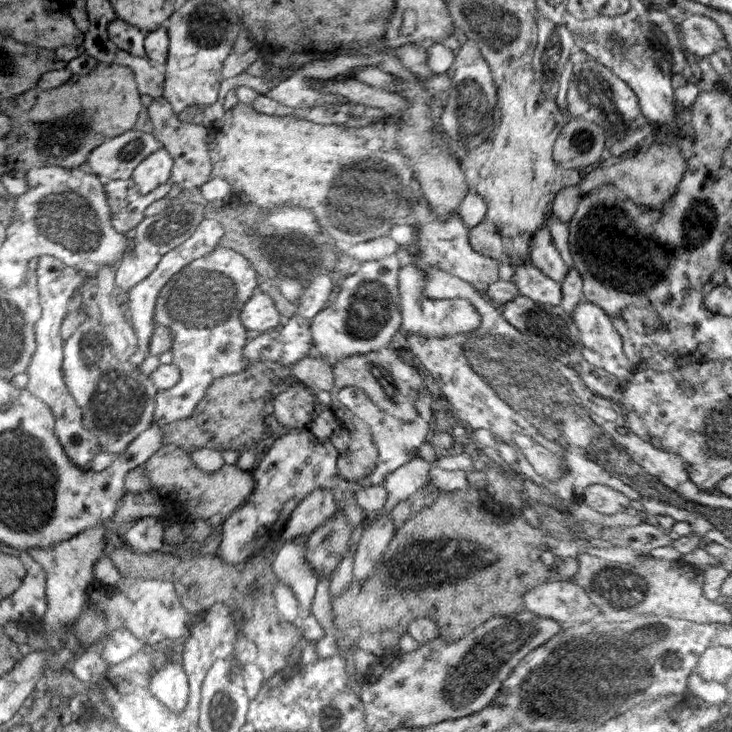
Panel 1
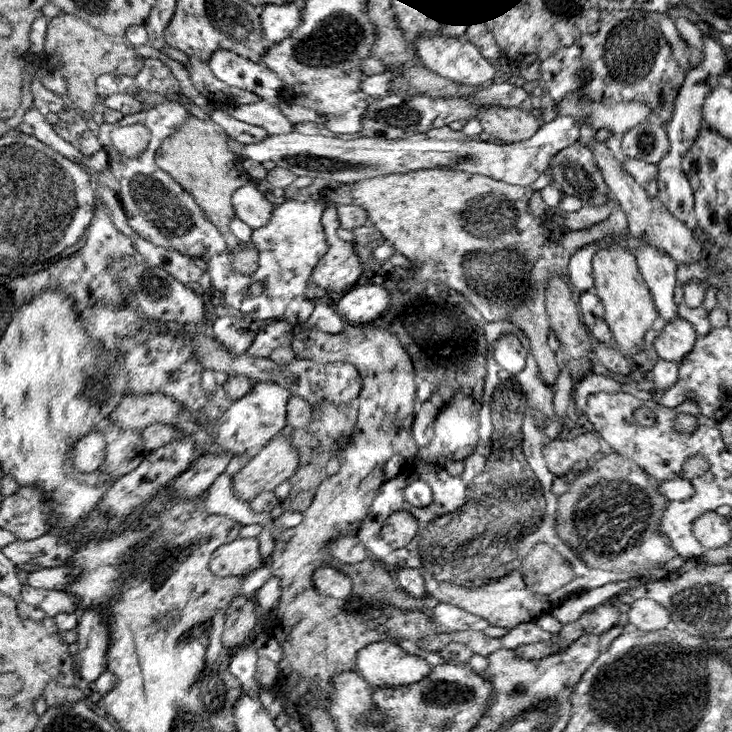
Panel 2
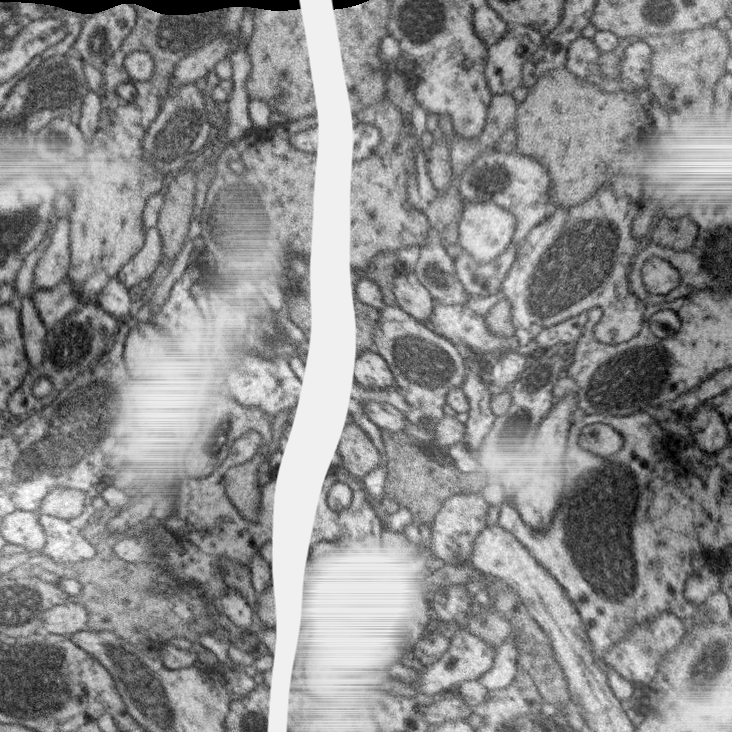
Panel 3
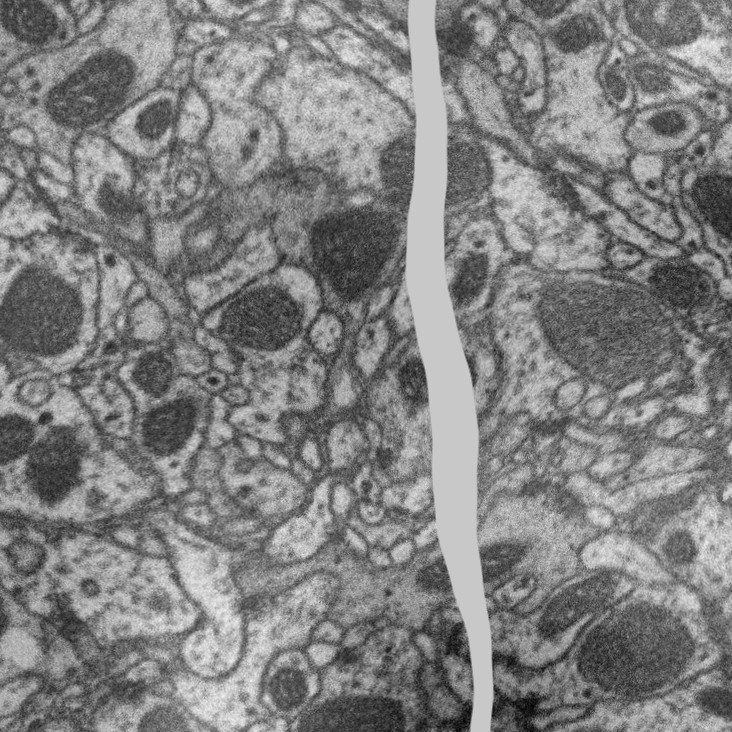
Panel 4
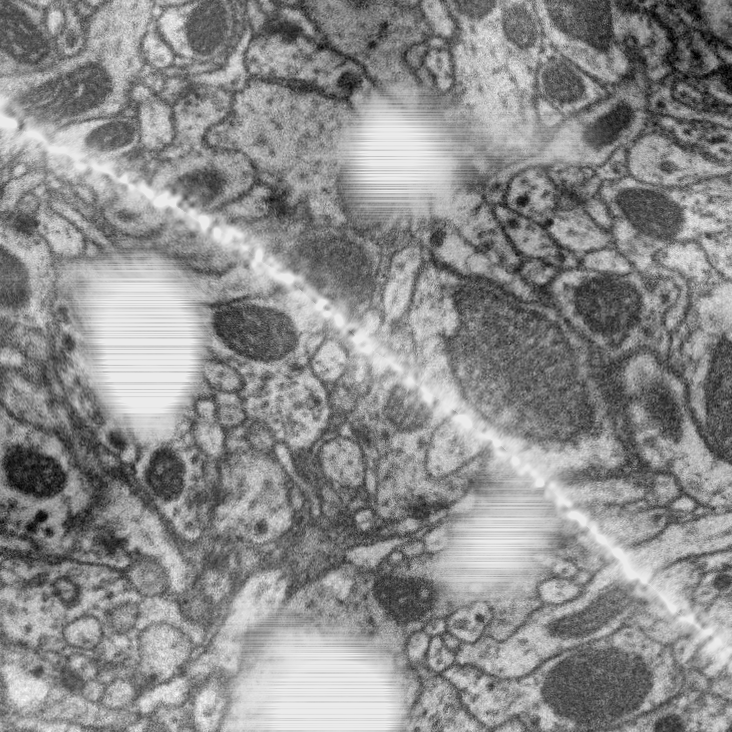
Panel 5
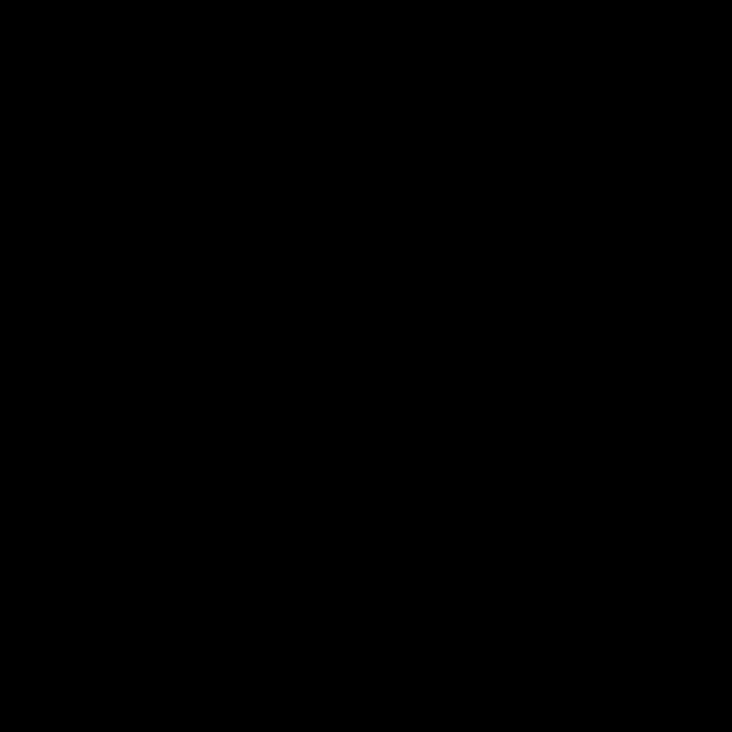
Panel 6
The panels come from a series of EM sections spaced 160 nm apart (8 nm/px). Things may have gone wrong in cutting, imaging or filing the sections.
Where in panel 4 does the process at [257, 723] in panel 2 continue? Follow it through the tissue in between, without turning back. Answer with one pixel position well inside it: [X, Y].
[212, 650]

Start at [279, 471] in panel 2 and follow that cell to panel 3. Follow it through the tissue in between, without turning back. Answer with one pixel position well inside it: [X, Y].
[496, 553]

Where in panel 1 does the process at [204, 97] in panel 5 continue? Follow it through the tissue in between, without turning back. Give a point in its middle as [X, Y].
[189, 145]

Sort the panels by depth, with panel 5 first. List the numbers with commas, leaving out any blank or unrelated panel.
5, 4, 1, 3, 2

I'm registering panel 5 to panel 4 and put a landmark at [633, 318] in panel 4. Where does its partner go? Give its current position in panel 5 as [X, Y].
[552, 357]

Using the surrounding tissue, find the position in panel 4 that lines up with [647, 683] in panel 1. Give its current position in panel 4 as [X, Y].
[696, 663]

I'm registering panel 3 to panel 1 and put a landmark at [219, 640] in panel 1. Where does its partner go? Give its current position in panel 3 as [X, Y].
[402, 673]

